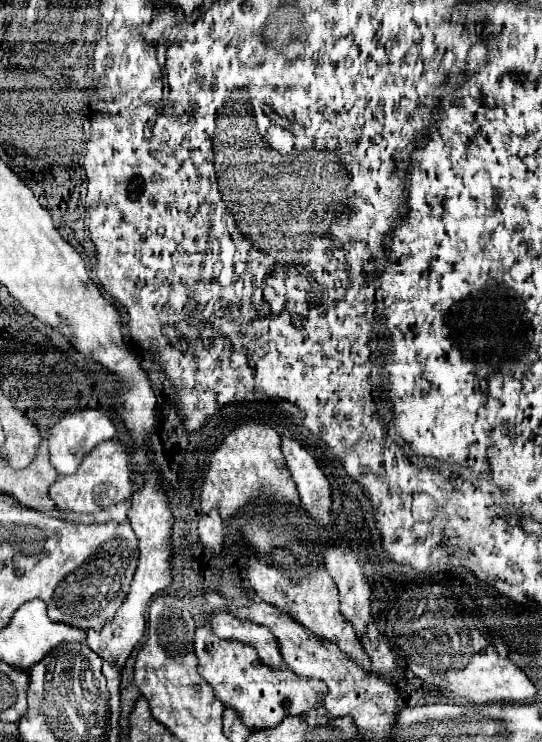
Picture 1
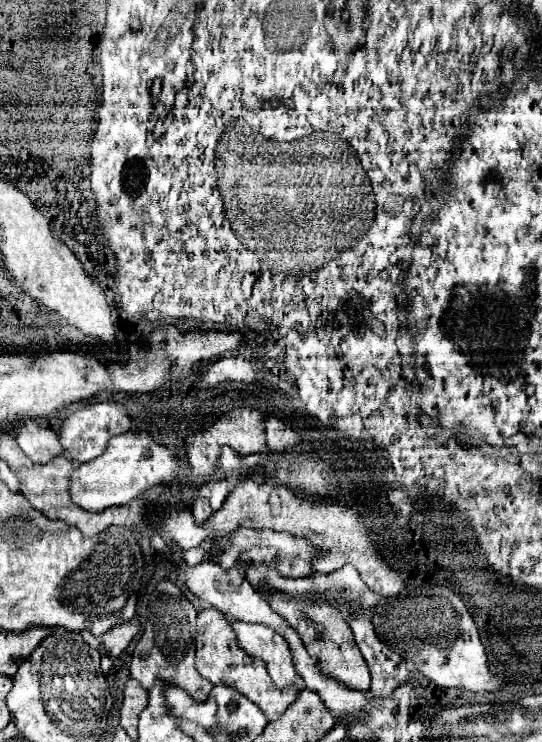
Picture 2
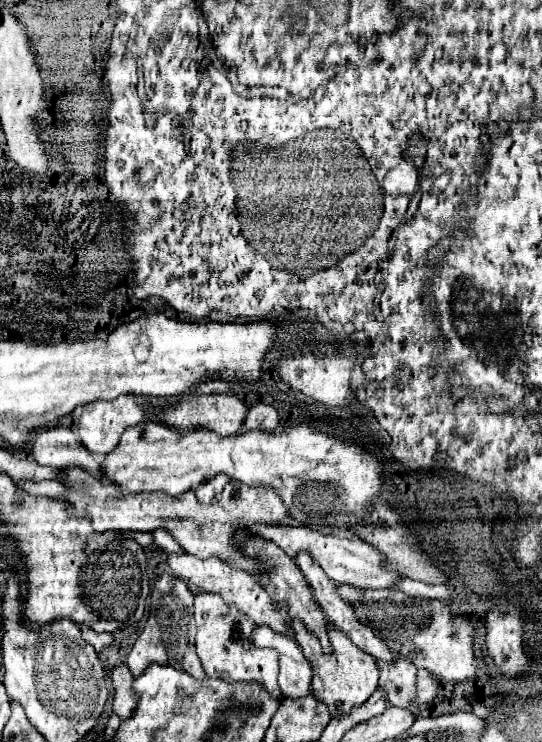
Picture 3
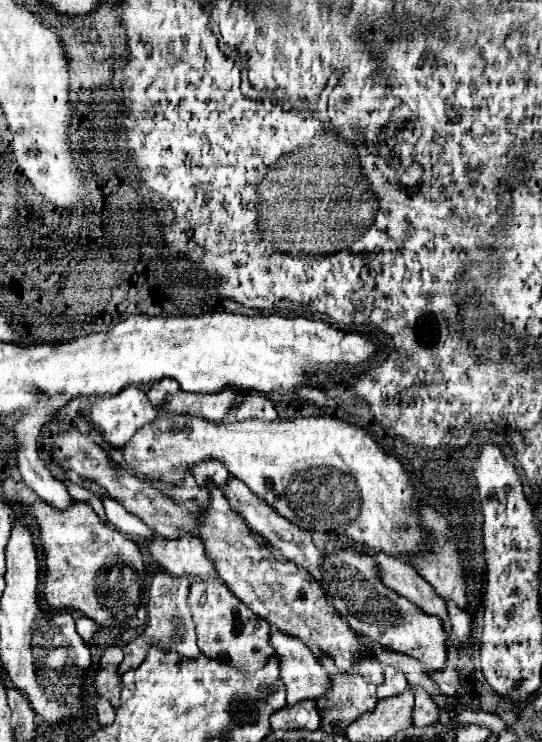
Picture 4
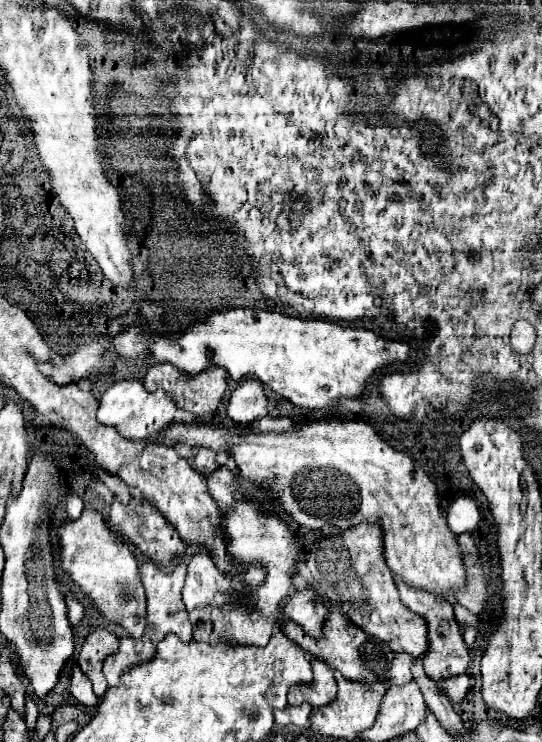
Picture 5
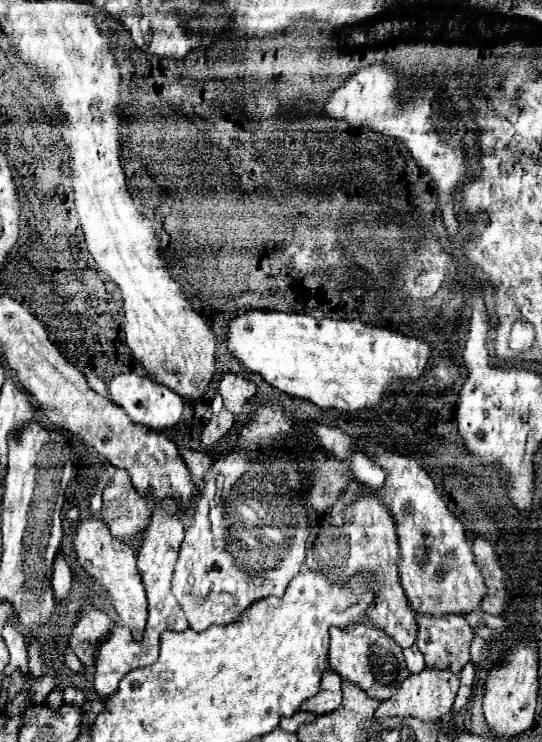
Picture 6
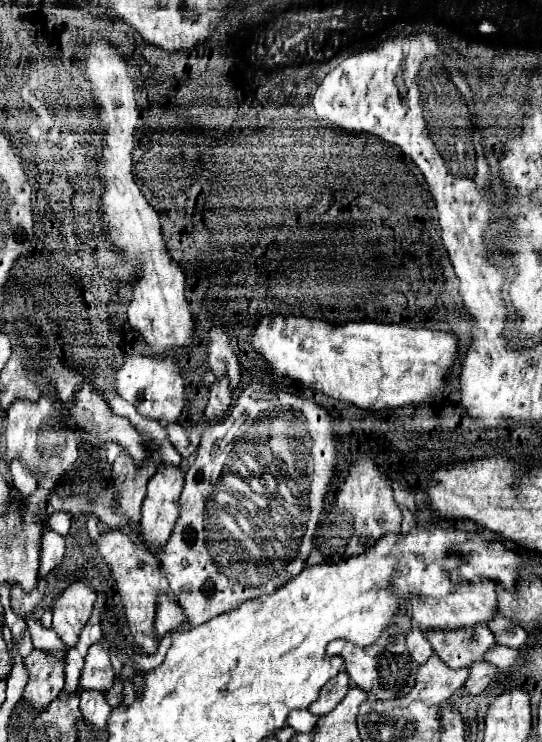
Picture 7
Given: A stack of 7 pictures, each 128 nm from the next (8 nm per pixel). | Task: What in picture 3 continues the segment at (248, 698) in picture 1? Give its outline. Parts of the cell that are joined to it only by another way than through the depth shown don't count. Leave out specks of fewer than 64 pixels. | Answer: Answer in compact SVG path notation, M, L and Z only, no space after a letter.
M198 594L194 600L194 622L198 628L196 634L196 652L202 662L206 676L214 678L218 674L226 674L226 678L234 682L258 682L270 692L272 698L280 698L280 688L276 684L278 676L278 656L276 650L264 650L250 644L250 638L244 638L244 628L232 628L232 636L236 644L230 644L230 606L220 600L220 596L212 594Z

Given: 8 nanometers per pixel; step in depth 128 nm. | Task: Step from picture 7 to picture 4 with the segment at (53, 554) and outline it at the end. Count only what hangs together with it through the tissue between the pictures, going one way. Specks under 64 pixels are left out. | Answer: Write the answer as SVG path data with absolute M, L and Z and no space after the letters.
M82 616L82 618L76 620L76 628L78 628L78 634L82 636L82 640L84 640L86 644L92 644L94 638L96 638L96 632L100 630L100 626L98 626L94 620L86 618L86 616Z

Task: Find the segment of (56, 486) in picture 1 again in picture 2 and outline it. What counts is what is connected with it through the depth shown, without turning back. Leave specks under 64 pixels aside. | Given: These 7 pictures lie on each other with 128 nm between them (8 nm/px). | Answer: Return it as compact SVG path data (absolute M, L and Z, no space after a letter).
M124 432L108 442L104 454L78 466L70 474L70 500L78 502L84 510L102 512L110 506L126 504L142 496L148 488L174 478L178 466L180 462L172 456L172 452L156 444L146 432Z

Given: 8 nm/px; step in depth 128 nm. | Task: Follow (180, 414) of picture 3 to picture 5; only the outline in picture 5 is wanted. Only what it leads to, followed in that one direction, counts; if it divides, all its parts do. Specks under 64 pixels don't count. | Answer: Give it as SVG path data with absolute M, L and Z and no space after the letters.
M156 364L156 368L148 368L144 386L148 392L162 388L176 402L178 408L188 410L194 416L204 416L204 414L218 410L228 384L226 384L226 372L222 368L210 368L208 372L202 372L200 376L194 376L192 380L188 380L188 376L180 376L180 372L176 372L176 368L172 368L172 364Z

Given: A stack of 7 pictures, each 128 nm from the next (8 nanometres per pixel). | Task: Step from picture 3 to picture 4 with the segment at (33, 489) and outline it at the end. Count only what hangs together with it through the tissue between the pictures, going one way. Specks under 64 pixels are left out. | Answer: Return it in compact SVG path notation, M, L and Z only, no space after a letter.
M64 480L64 486L66 486L66 490L68 490L70 498L74 498L76 502L86 502L86 504L90 504L92 508L96 508L96 514L102 518L102 522L106 522L106 514L104 514L104 508L102 508L102 502L100 502L100 498L96 498L92 492L84 490L82 486L78 486L78 484L72 484L70 480Z

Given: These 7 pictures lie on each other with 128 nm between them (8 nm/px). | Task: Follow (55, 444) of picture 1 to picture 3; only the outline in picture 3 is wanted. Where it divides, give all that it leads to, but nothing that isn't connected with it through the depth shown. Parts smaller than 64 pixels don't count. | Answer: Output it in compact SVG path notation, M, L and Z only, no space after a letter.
M134 396L90 402L84 406L76 424L78 440L88 452L108 454L112 448L116 448L122 432L142 420L144 410Z

